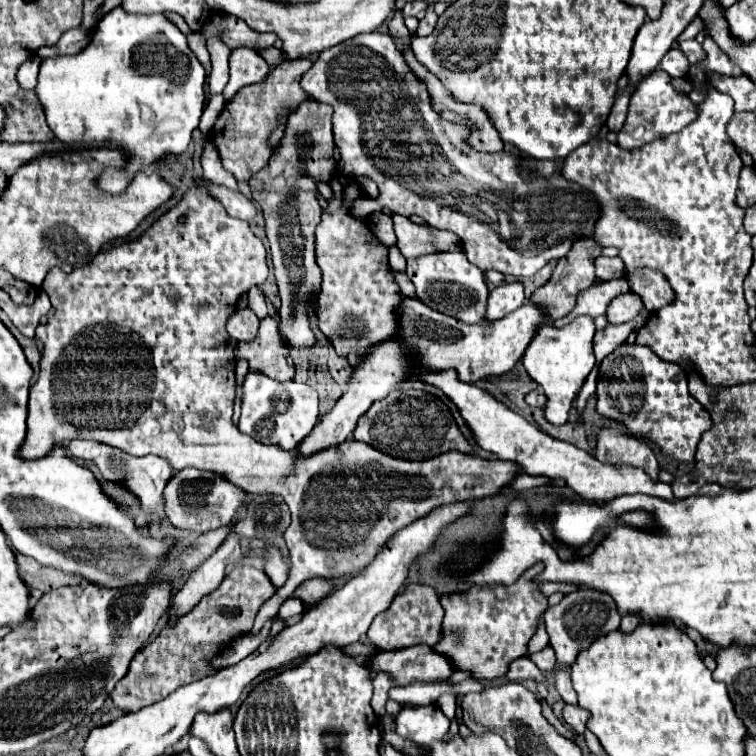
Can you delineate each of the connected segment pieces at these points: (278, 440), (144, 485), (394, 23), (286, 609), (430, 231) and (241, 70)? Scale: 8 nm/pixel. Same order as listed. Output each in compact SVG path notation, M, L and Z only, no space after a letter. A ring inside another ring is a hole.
M248 373L242 385L242 431L264 445L294 449L318 423L318 393L310 385L296 381L272 381L258 373Z
M72 441L68 443L68 451L78 457L78 459L86 459L92 461L104 479L112 481L112 483L120 483L124 485L130 493L134 493L140 499L142 511L146 511L148 515L156 515L158 521L166 519L164 513L164 487L168 485L168 481L174 477L174 469L170 467L170 463L166 459L160 459L158 455L148 455L148 457L132 457L116 447L108 447L102 443L94 443L94 441Z
M395 8L395 16L390 21L388 27L389 27L389 33L393 37L401 37L405 40L406 45L408 44L408 40L410 38L410 32L408 31L407 27L404 23L404 17L403 12L400 9Z
M288 599L288 601L282 603L282 607L276 613L276 617L282 619L282 621L286 621L286 619L290 619L294 615L300 615L300 613L302 613L302 603L298 599Z
M392 215L392 221L394 231L398 235L398 249L406 259L424 253L434 253L436 249L452 251L460 243L458 237L452 233L444 233L426 225L416 225L400 215Z
M236 47L230 59L230 81L228 87L224 89L224 99L226 101L232 99L232 95L236 95L240 87L246 87L250 83L260 83L260 79L264 79L268 71L270 65L260 55L256 55L254 49Z

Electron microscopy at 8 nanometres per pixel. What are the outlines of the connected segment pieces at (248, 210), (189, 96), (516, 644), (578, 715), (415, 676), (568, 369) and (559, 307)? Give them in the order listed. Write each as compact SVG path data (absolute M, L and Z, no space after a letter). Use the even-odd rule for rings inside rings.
M208 185L208 193L220 201L224 205L224 209L228 211L228 215L238 217L242 221L252 221L256 217L256 209L252 205L250 199L246 199L240 191L232 191L228 187L216 187L216 185Z
M116 7L98 23L98 31L92 35L84 51L78 55L44 59L40 65L36 91L56 139L84 145L112 141L130 149L134 157L128 157L126 171L106 169L98 179L100 189L108 193L122 193L136 171L152 165L168 153L178 155L186 151L192 139L192 131L198 127L204 111L204 67L190 51L186 35L182 35L166 15L132 15L122 7ZM145 110L154 113L152 125L142 121L144 112L147 112Z
M542 563L530 567L514 585L470 587L462 593L442 595L440 603L446 611L442 619L442 639L434 651L448 655L456 663L456 671L470 671L472 679L492 681L504 677L514 659L528 655L528 641L548 609L548 597L542 595L534 577L544 569Z
M564 705L564 709L562 709L562 717L564 717L564 721L576 731L576 733L584 733L586 731L586 721L588 721L588 711L584 711L582 707L578 707L578 705Z
M428 645L406 647L400 651L380 651L372 659L370 677L384 671L390 673L400 685L410 685L414 681L436 683L454 673L450 661L434 653Z
M588 315L576 317L572 323L568 323L562 329L542 325L522 357L528 375L544 389L544 395L548 399L544 405L544 417L552 425L564 425L568 421L572 401L576 399L580 387L584 385L586 377L596 365L594 349L592 349L594 333L596 333L596 325L594 319Z
M590 235L590 237L578 239L578 243L574 243L572 251L570 251L566 257L558 259L558 265L556 265L550 281L548 281L544 287L540 287L540 289L532 295L532 299L530 299L532 303L536 303L536 305L540 305L540 307L546 309L546 313L548 313L548 323L552 323L552 321L556 321L556 319L560 319L560 317L566 317L566 315L574 309L578 293L594 283L594 259L600 257L600 255L602 255L602 247L600 247L600 243L596 243L596 241L592 239L592 235Z

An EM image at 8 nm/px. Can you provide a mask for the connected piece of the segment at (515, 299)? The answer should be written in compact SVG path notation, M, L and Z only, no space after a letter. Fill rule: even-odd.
M504 283L498 285L490 295L488 295L488 303L486 303L486 313L484 319L486 321L496 321L502 319L504 315L516 311L518 307L524 305L524 285L522 283Z

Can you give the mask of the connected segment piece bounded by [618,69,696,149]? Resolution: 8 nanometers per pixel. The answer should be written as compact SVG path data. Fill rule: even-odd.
M656 69L640 81L636 93L632 95L626 123L618 133L618 145L620 149L640 149L652 139L664 139L664 135L680 131L684 125L692 123L692 119L696 119L696 103L672 87L672 77L666 71Z

